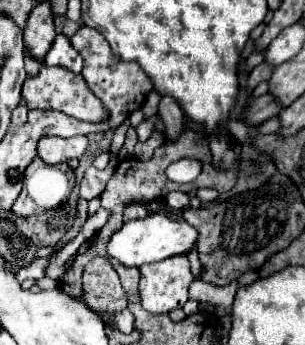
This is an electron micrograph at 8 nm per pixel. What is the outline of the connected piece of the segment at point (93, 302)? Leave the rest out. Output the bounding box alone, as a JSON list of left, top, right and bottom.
[84,257,126,323]

